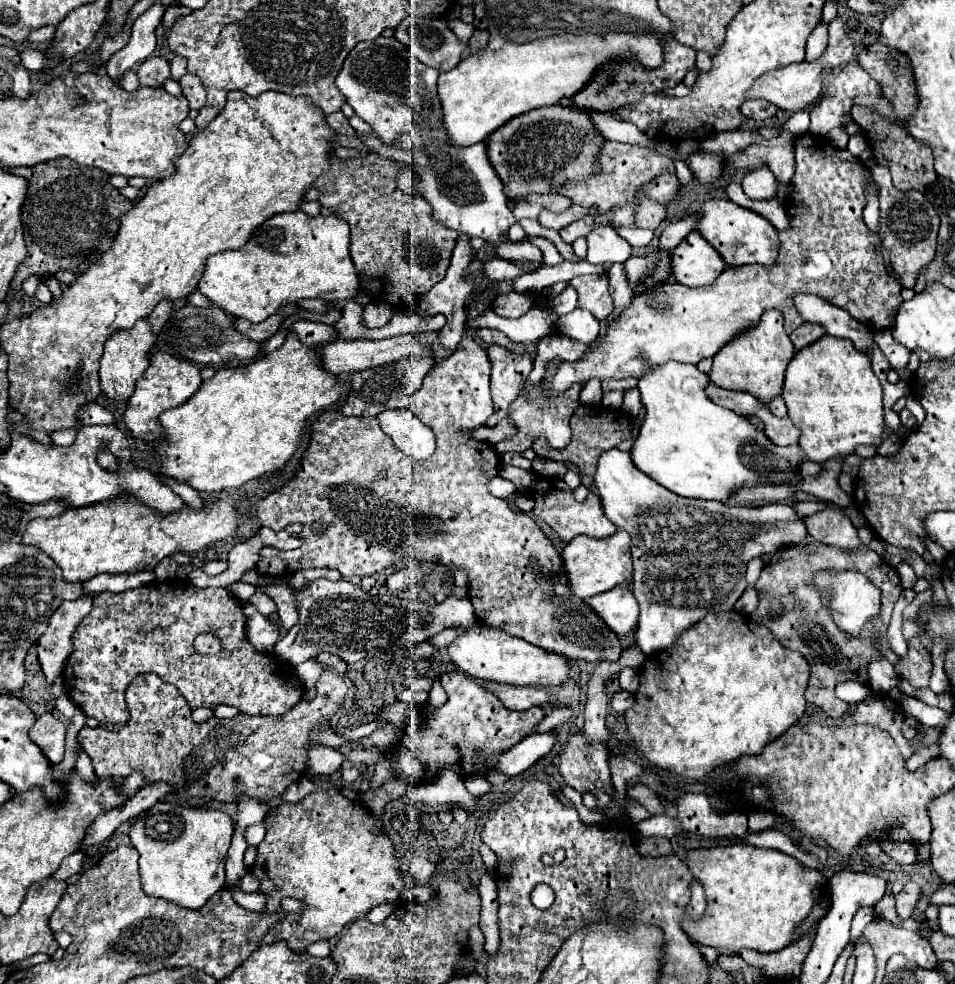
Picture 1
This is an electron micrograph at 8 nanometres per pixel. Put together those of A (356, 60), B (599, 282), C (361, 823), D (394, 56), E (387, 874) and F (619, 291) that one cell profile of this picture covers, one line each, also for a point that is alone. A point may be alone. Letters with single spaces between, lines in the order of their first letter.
A D
B
C E
F

